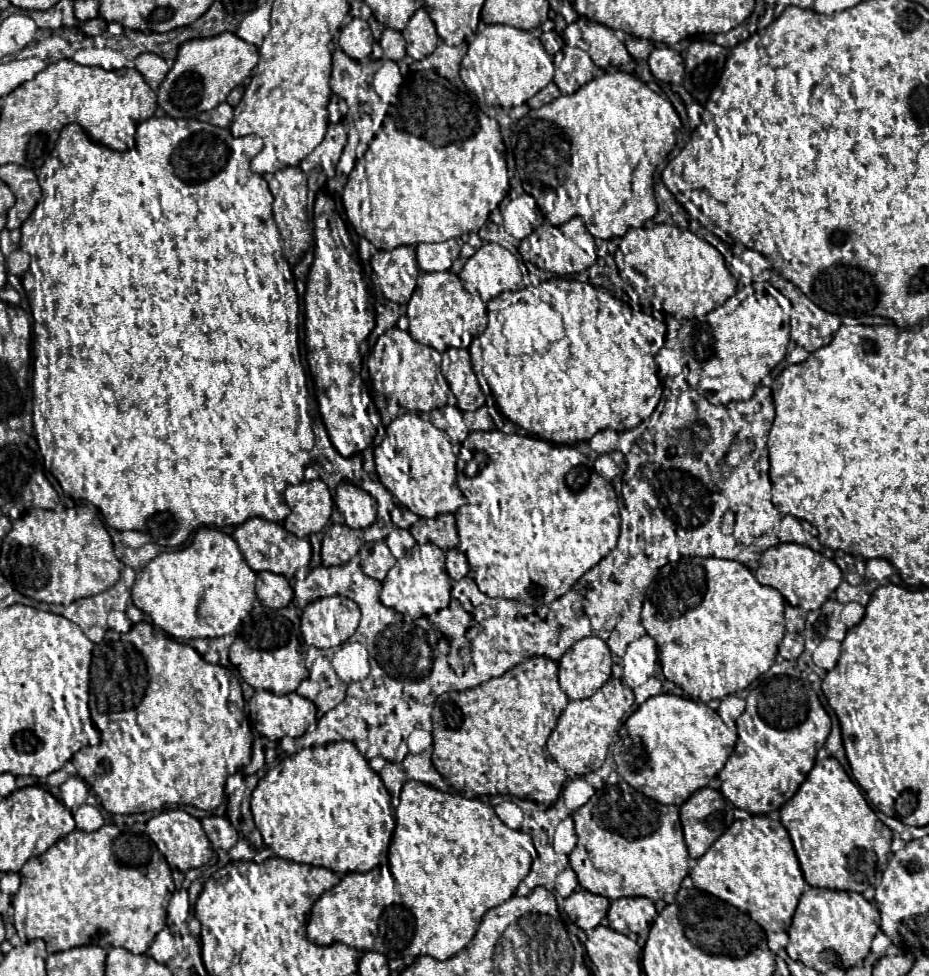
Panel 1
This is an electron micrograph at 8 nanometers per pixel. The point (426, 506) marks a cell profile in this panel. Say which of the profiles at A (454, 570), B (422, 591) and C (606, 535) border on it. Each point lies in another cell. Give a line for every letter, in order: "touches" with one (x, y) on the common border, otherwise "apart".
A: apart
B: apart
C: touches (460, 491)

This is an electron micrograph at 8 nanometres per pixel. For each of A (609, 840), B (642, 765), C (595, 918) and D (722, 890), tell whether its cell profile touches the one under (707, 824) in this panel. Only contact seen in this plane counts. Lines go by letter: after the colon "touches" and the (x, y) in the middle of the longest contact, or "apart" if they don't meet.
A: touches (684, 835)
B: touches (692, 795)
C: apart
D: touches (715, 840)

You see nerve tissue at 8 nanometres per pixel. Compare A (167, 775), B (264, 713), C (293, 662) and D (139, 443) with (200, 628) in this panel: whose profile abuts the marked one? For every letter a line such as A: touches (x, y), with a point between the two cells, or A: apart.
A: touches (174, 638)
B: apart
C: touches (246, 617)
D: touches (176, 547)

